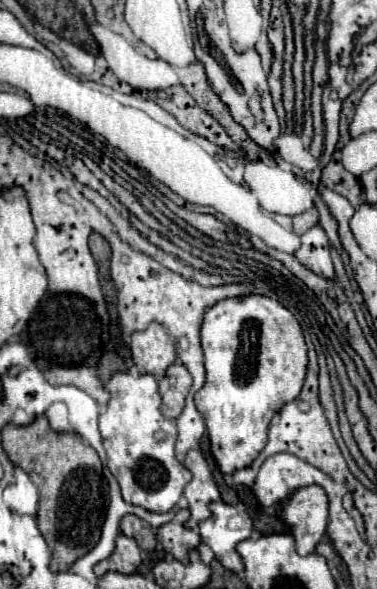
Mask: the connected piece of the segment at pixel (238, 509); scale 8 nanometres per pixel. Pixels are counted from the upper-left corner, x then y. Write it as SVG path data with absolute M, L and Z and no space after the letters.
M219 500L210 504L209 508L212 509L214 517L210 517L210 519L206 519L206 521L200 523L202 543L206 543L206 545L214 551L216 559L218 559L226 569L230 569L230 571L234 571L234 573L240 573L240 571L244 569L244 563L242 563L242 559L240 559L240 555L238 555L238 551L236 551L236 545L252 535L252 529L254 529L254 527L252 527L252 519L250 519L250 515L248 515L242 503L231 505Z

